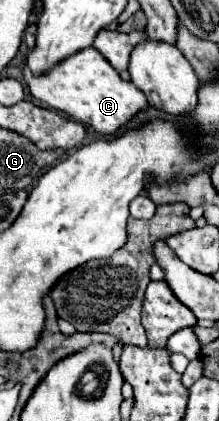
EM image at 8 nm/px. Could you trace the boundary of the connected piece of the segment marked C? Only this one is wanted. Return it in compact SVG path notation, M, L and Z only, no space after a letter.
M86 48L84 52L70 56L40 78L32 76L30 70L24 68L24 78L36 100L92 126L98 134L116 134L140 110L148 108L146 96L132 82L124 82L96 48Z

